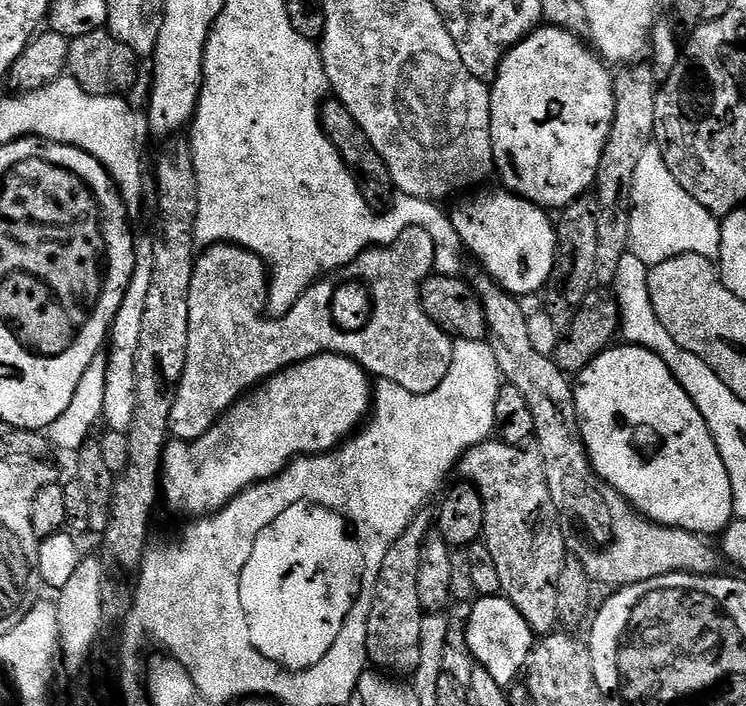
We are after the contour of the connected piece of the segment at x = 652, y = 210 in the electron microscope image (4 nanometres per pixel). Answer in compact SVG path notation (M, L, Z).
M655 142L646 146L634 169L628 217L628 252L634 258L642 258L644 264L661 264L682 254L698 254L707 260L719 261L721 221L698 206L698 202L678 186L678 178L670 174L670 166L666 166L666 158Z

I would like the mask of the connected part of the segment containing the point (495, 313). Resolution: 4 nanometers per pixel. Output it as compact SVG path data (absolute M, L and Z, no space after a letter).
M479 274L471 277L473 291L486 316L488 327L487 339L494 350L494 358L498 358L500 375L507 383L518 386L522 398L526 398L526 406L530 406L530 414L534 414L534 447L542 458L542 466L546 470L546 486L550 486L550 498L554 498L554 506L558 510L558 518L562 526L564 543L567 551L575 560L582 562L582 570L586 570L588 579L593 585L609 584L609 589L625 588L628 584L646 582L650 578L662 578L675 572L693 572L695 576L715 576L721 571L722 556L711 548L705 537L694 532L667 528L646 519L641 512L632 507L632 503L614 486L607 484L592 469L584 439L580 433L580 420L576 416L576 393L574 384L565 373L561 372L552 356L543 356L534 350L530 343L530 334L526 331L528 317L525 309L520 309L521 301L502 285L496 283L491 276Z

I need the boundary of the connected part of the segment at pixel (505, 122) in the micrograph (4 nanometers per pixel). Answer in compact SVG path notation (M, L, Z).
M541 26L530 33L522 42L518 42L504 56L500 70L496 73L490 84L492 101L490 102L490 134L492 135L492 157L496 163L495 175L507 191L531 204L539 204L545 210L559 210L565 208L570 202L581 199L584 192L593 187L598 174L598 162L602 162L602 150L606 146L606 138L610 138L610 126L614 122L614 90L612 89L613 73L609 65L581 37L575 36L564 28L555 26Z

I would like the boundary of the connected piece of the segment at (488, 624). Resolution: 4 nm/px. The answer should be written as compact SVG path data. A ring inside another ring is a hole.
M500 594L481 596L472 606L472 613L468 616L467 651L477 665L489 671L495 682L503 686L517 683L519 676L516 675L519 672L521 675L534 647L534 634L526 618L522 618L519 610Z

